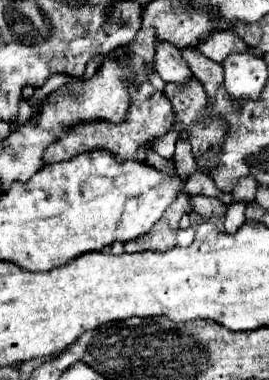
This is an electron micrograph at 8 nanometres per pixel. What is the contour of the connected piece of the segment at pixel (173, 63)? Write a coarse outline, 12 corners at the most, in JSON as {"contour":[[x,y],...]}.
{"contour":[[156,43],[156,71],[184,83],[190,67],[172,43]]}

